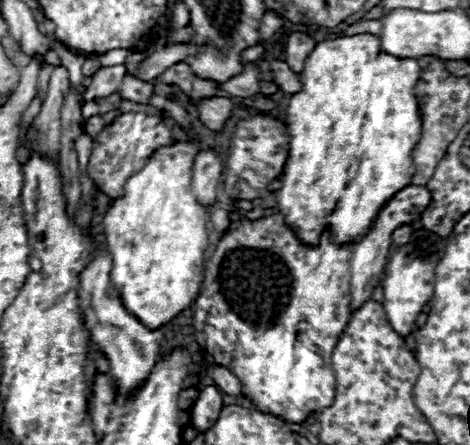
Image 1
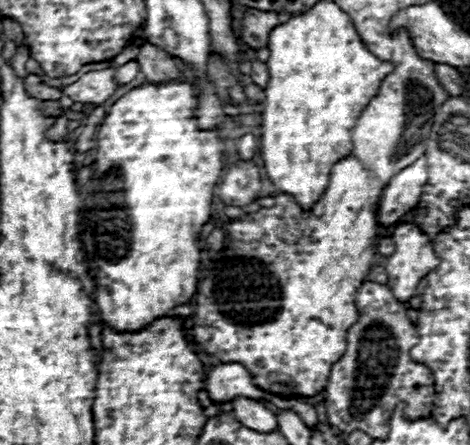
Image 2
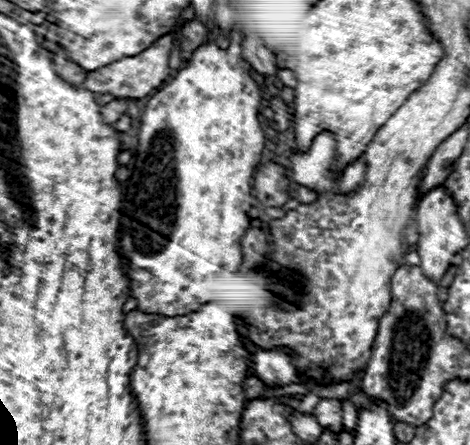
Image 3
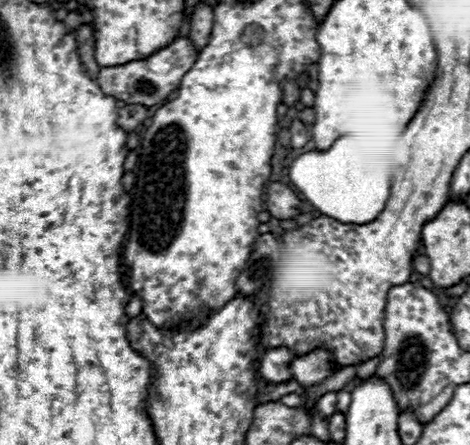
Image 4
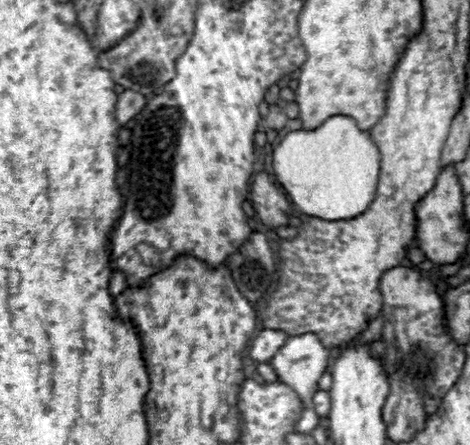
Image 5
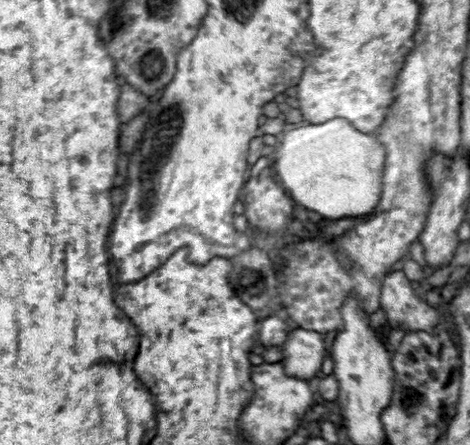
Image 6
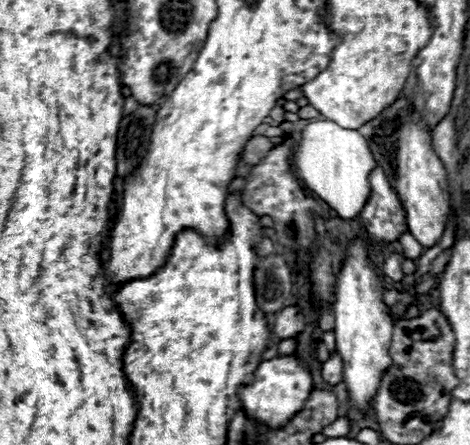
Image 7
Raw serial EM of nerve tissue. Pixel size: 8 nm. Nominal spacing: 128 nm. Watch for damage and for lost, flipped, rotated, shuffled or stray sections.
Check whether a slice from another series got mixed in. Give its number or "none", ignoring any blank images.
none

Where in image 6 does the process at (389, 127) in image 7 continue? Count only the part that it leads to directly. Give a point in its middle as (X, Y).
(452, 180)

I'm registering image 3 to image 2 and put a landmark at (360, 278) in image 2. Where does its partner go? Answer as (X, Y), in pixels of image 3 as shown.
(390, 266)

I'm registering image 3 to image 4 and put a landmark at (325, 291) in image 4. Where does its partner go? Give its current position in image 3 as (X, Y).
(322, 288)

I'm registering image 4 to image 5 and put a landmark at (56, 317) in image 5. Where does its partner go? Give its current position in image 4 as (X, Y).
(73, 328)

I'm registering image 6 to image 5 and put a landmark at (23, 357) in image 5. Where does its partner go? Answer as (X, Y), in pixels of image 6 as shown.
(30, 365)

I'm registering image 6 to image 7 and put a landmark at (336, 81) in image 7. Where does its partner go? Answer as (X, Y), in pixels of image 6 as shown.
(333, 86)

